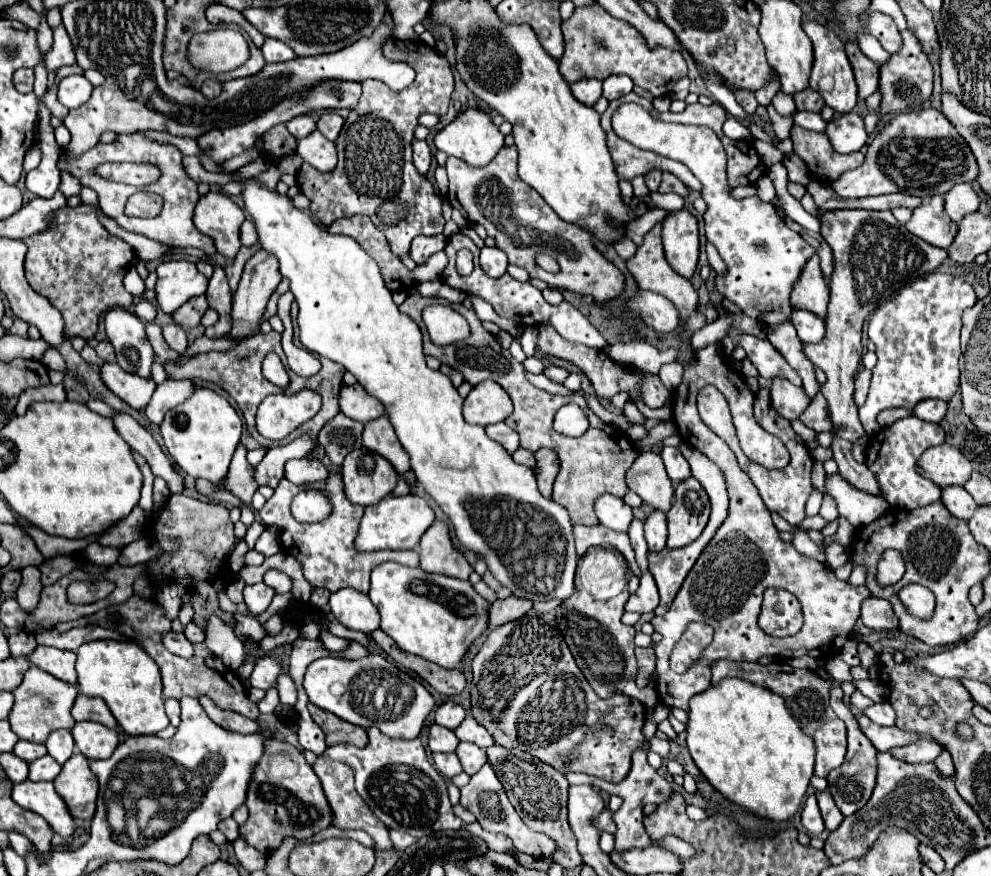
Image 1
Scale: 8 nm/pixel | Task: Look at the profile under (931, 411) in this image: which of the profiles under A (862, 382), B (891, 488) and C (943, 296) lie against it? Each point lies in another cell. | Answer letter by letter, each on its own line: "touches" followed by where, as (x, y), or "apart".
A: apart
B: touches (924, 420)
C: touches (927, 399)

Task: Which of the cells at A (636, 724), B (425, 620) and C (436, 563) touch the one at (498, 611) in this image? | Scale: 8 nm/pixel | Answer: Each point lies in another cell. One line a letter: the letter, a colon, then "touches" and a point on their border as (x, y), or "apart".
A: touches (511, 621)
B: touches (487, 615)
C: apart

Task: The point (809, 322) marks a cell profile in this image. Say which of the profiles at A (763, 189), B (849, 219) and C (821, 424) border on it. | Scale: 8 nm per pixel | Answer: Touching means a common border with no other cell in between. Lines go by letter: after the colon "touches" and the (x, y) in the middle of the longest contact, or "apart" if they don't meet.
A: apart
B: touches (821, 339)
C: apart

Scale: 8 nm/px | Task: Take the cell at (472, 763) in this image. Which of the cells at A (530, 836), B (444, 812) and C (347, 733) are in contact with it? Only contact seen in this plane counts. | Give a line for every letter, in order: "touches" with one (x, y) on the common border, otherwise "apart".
A: touches (478, 770)
B: apart
C: apart

